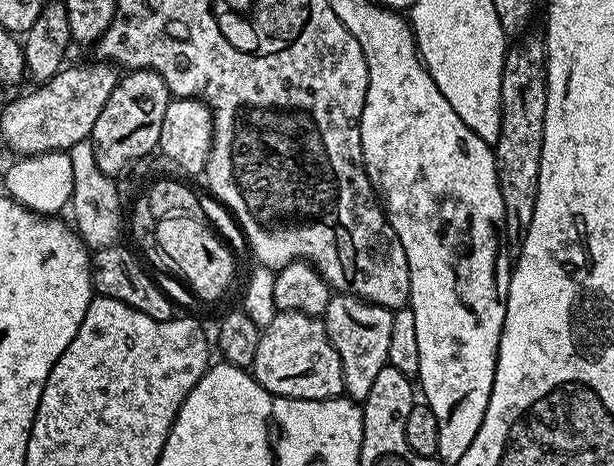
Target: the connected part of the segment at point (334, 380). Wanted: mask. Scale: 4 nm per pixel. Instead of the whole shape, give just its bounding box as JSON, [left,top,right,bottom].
[252,311,344,400]

